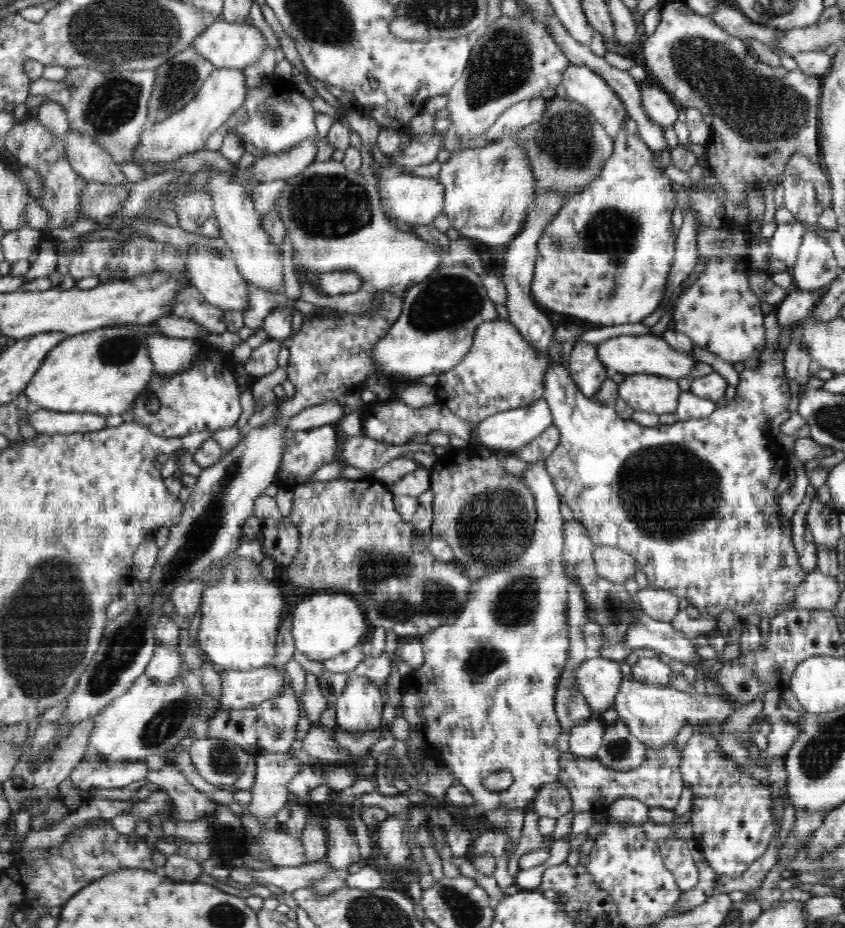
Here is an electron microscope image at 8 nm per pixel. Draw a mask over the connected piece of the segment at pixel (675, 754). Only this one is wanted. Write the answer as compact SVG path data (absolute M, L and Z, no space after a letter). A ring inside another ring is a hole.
M675 738L672 744L666 744L666 748L658 750L658 752L646 750L644 762L638 768L632 768L626 772L612 770L595 757L577 757L570 750L561 752L559 759L558 783L566 785L570 791L572 810L557 819L557 825L552 834L555 841L563 840L566 838L566 834L572 834L570 831L572 819L579 812L591 812L594 815L605 814L609 810L609 806L622 797L637 798L649 807L673 810L678 804L682 789L685 787L680 774L681 770L679 770L681 752L676 751Z

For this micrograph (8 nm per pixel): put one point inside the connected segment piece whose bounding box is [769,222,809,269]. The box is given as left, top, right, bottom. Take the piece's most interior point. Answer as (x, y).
(784, 245)

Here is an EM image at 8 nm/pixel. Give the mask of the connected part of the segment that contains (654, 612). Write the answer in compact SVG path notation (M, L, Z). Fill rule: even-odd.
M646 586L636 594L639 609L650 618L659 622L671 623L673 618L679 613L678 597L672 595L670 591Z

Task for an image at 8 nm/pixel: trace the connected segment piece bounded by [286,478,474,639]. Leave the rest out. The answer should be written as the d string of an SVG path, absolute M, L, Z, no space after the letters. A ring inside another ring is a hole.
M338 478L338 480L328 480L328 482L312 481L302 486L298 486L293 490L293 506L289 514L290 520L300 532L300 548L298 548L297 558L286 566L286 578L292 581L292 584L298 588L316 588L316 590L324 590L324 588L332 588L344 594L350 594L350 597L357 601L357 604L364 611L364 616L368 622L374 627L384 628L386 631L394 631L399 637L416 637L424 639L430 635L436 628L452 625L457 622L457 618L463 612L465 605L471 598L473 592L474 580L465 574L462 574L455 562L444 563L436 560L426 548L426 552L414 552L411 550L411 542L417 531L411 522L404 522L394 504L393 493L389 487L375 479L346 479Z

